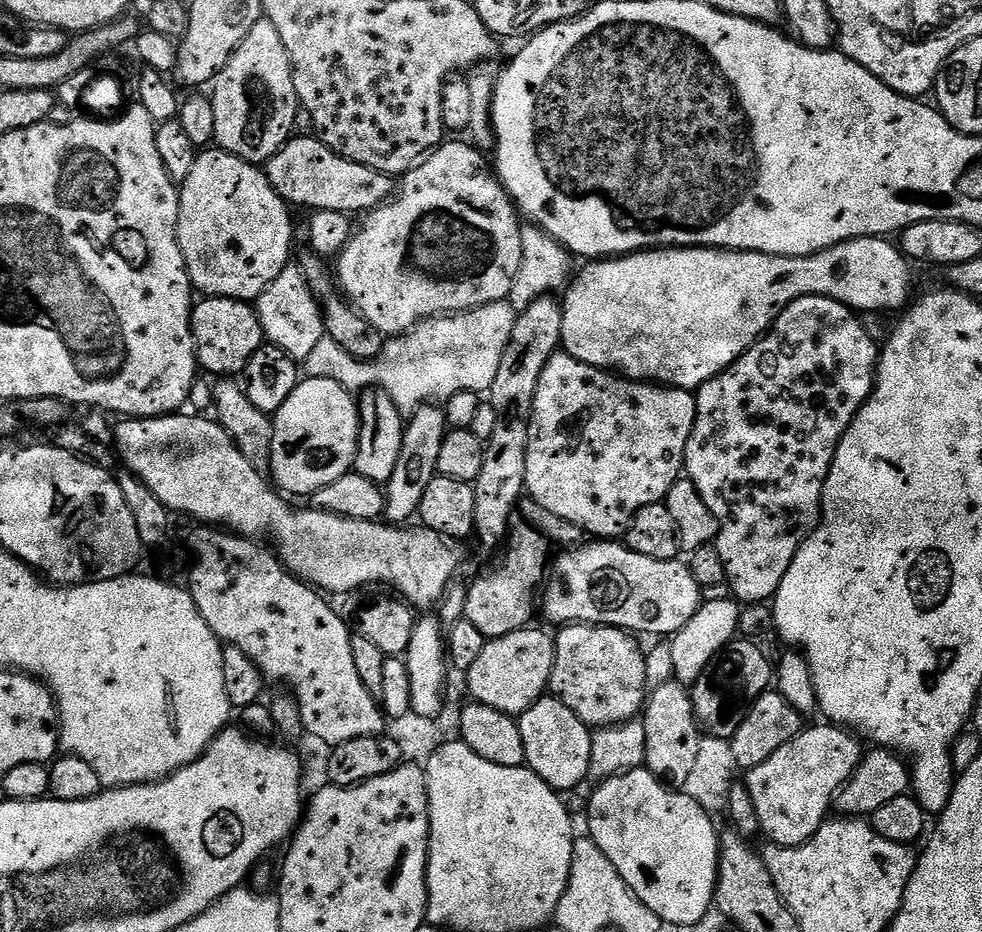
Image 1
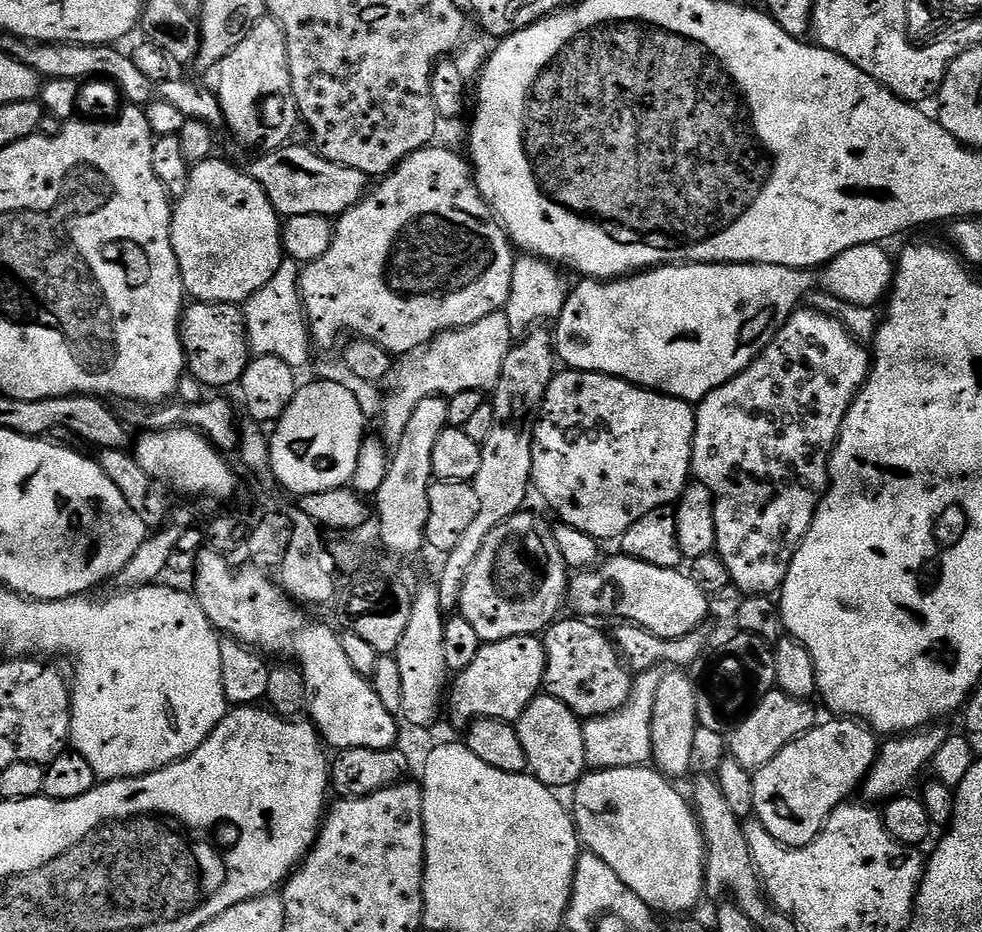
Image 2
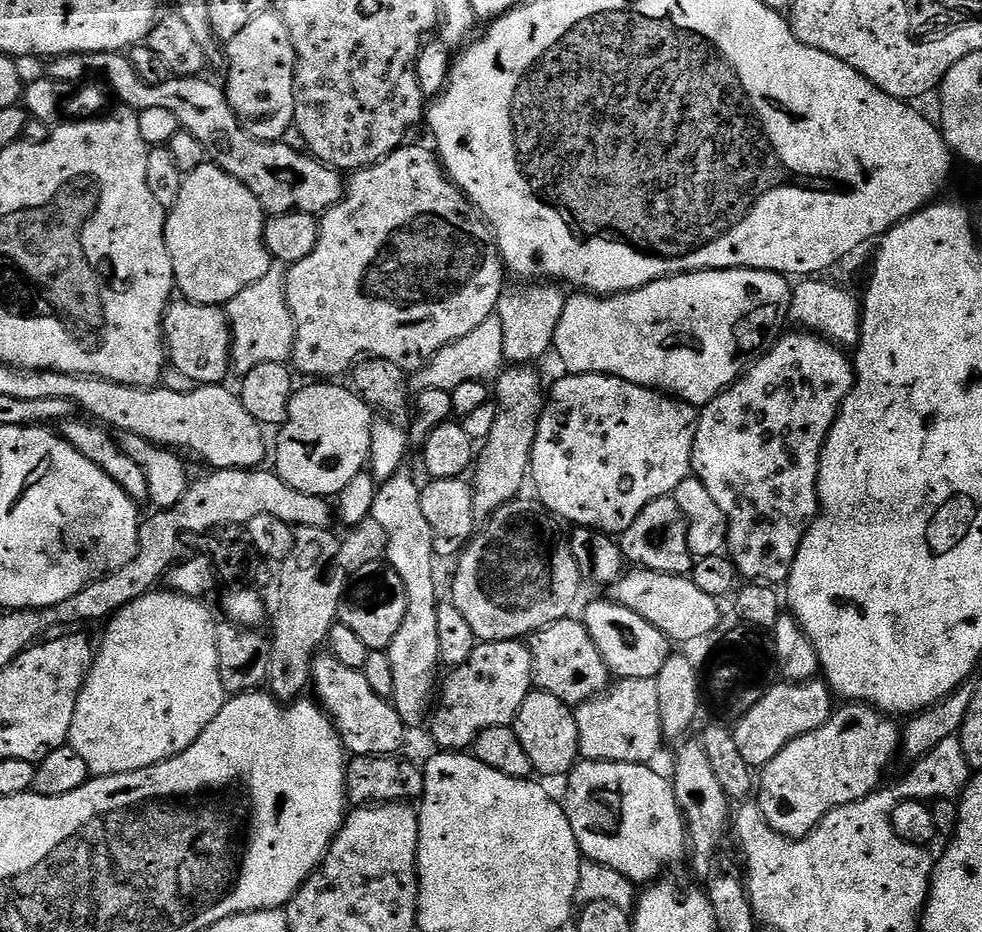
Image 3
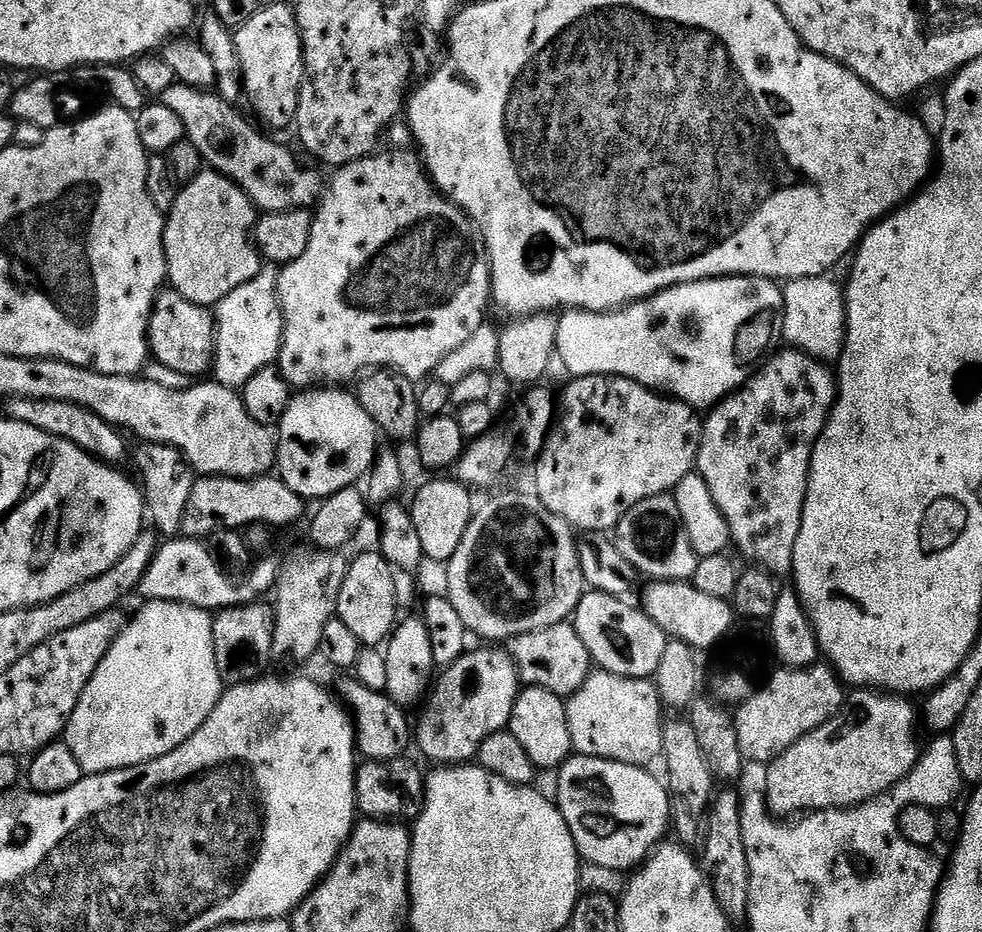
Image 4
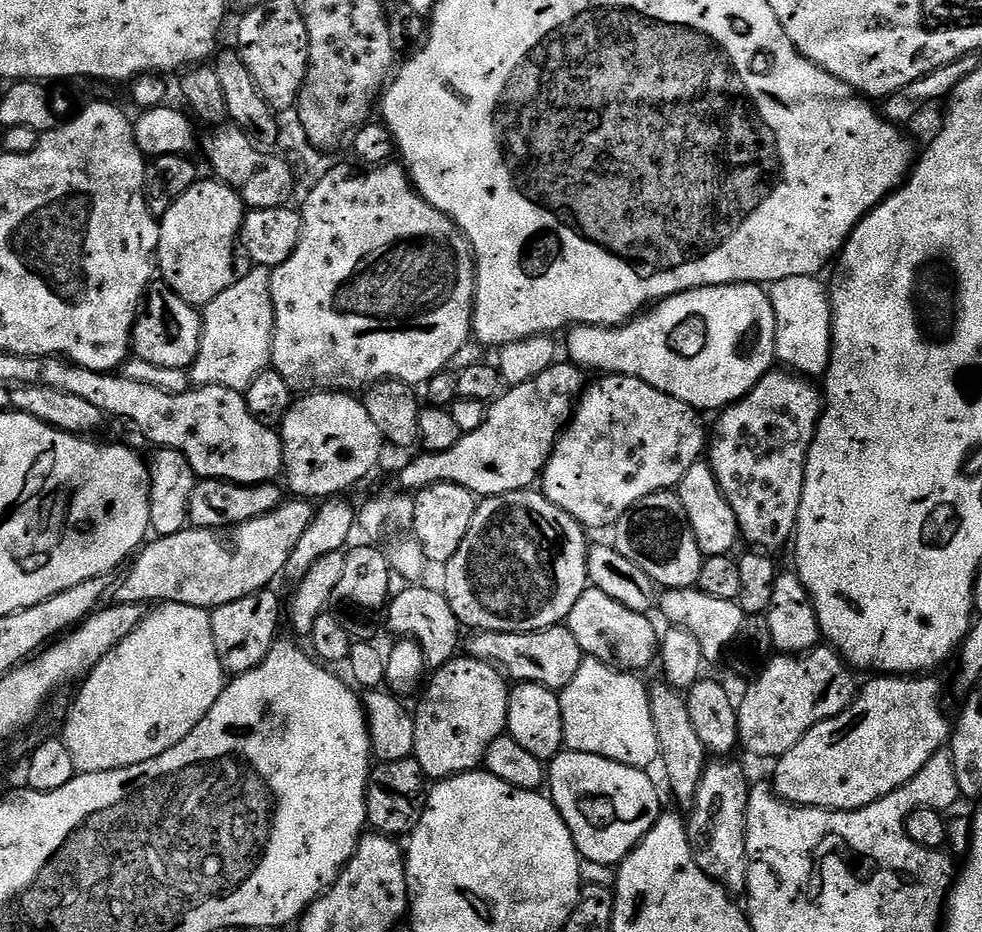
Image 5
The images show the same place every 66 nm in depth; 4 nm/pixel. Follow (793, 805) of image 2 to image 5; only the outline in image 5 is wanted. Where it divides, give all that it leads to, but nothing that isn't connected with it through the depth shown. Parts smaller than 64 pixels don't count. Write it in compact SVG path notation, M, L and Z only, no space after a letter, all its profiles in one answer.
M880 674L872 678L872 681L865 688L863 685L859 689L856 699L853 700L849 708L842 710L842 714L814 726L814 730L810 730L800 739L798 746L794 746L794 750L790 750L775 761L776 780L774 779L774 791L776 795L782 800L787 800L789 804L801 808L831 808L834 812L853 812L886 798L886 794L898 790L906 782L910 782L914 778L914 774L918 774L918 770L922 770L922 766L926 766L926 762L930 762L930 758L934 758L934 754L941 751L950 740L950 716L948 720L943 708L944 688L934 677L935 675L932 674L917 674L915 676Z

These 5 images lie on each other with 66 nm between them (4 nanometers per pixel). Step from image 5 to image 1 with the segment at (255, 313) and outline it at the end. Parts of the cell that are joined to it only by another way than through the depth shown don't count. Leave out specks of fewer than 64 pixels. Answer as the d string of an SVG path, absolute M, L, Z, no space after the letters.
M289 262L282 274L278 274L278 278L270 282L270 286L266 286L260 299L255 301L254 307L262 322L265 341L275 344L297 362L305 361L314 346L326 337L324 313L320 302L310 290L306 274L302 274L299 263Z

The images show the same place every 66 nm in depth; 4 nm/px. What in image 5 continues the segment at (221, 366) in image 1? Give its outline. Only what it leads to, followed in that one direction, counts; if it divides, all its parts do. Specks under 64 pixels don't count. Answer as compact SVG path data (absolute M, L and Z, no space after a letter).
M156 282L149 287L143 301L136 325L132 328L131 351L138 359L144 359L156 366L191 369L198 358L202 342L204 322L201 313L187 304L181 296L163 283Z

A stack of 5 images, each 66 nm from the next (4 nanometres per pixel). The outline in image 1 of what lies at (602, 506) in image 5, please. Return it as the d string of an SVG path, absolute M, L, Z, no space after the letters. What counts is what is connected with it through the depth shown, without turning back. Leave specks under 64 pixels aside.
M557 350L546 362L542 370L542 378L538 378L538 390L534 392L534 406L530 418L530 430L528 431L528 445L526 446L526 482L524 487L527 495L538 506L558 514L558 518L566 518L581 533L590 535L592 538L620 538L632 525L632 519L651 504L667 501L668 491L673 488L677 480L681 479L684 472L684 451L686 442L690 442L690 434L694 430L696 421L696 397L687 388L674 388L661 386L655 382L641 382L629 380L620 374L613 374L603 368L595 368L586 362L578 362L569 352Z

